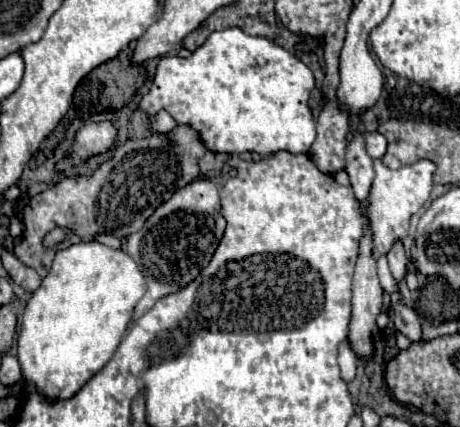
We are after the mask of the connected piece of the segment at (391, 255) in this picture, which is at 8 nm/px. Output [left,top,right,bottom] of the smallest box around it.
[388,241,406,283]

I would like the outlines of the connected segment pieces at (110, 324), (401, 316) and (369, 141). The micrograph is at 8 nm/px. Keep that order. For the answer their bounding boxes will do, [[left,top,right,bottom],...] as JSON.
[[18,241,146,399],[390,291,422,341],[366,133,386,159]]

